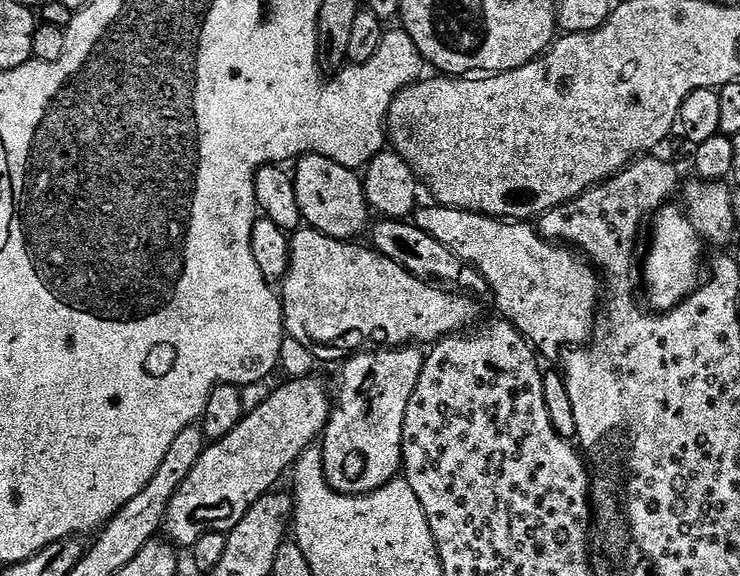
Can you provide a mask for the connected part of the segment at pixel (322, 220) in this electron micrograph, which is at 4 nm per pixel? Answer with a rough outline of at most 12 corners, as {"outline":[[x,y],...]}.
{"outline":[[304,154],[294,167],[307,227],[347,241],[369,227],[349,165]]}

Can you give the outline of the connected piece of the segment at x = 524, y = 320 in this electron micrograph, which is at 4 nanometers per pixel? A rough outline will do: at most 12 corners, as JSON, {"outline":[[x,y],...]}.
{"outline":[[448,208],[418,230],[473,264],[545,361],[593,335],[600,280],[528,222]]}

